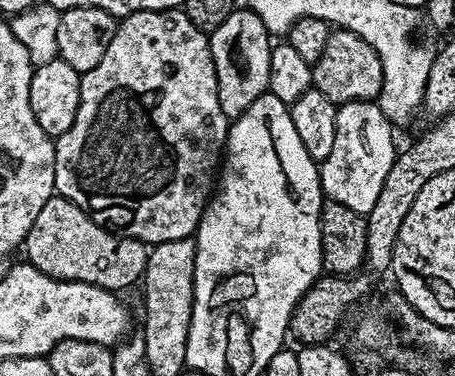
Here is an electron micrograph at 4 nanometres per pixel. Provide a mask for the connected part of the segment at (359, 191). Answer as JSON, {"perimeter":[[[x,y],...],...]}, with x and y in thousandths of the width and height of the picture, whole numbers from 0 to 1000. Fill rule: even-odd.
{"perimeter":[[[771,269],[743,282],[736,311],[736,386],[719,418],[703,426],[708,511],[730,537],[763,545],[780,566],[809,577],[833,535],[833,503],[859,449],[868,420],[864,402],[866,330],[820,269]]]}

